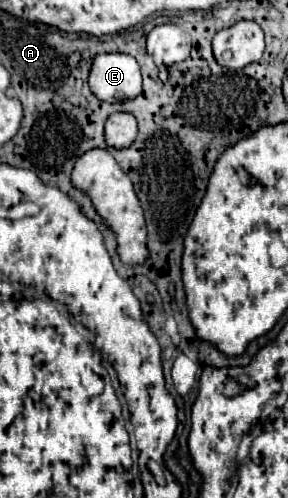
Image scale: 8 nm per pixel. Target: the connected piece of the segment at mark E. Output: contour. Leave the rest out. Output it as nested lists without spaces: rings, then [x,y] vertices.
[[[97,54],[89,72],[91,92],[105,102],[123,102],[141,92],[141,70],[129,54]]]

